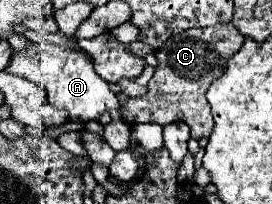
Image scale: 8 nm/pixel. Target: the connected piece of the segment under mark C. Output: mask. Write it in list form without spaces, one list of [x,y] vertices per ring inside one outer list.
[[[216,24],[208,28],[190,28],[172,36],[164,48],[156,52],[158,66],[152,80],[148,82],[146,94],[138,98],[128,98],[120,110],[120,116],[128,124],[156,122],[160,126],[184,120],[190,126],[190,136],[200,140],[208,138],[214,128],[214,118],[210,104],[206,100],[206,90],[212,80],[224,74],[228,58],[232,58],[244,44],[244,36],[232,24]]]

